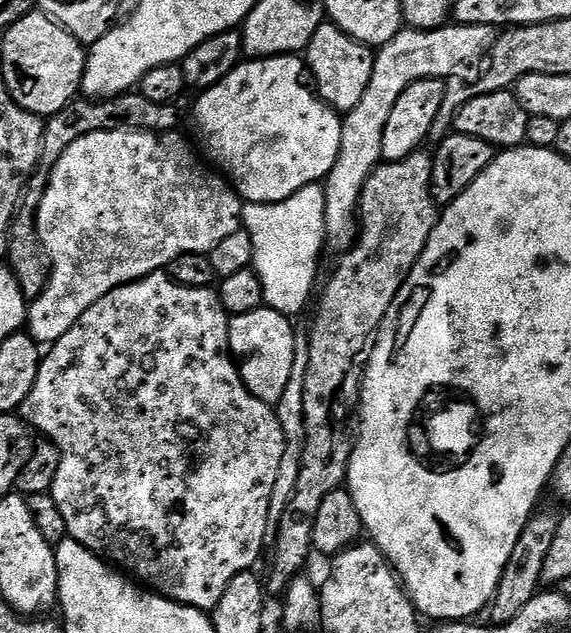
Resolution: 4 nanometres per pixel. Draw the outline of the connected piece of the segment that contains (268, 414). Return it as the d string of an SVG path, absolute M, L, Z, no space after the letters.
M165 271L154 272L142 280L133 280L104 294L100 302L84 310L68 334L49 345L36 374L36 386L32 386L32 394L28 394L20 409L20 415L27 425L34 430L39 428L41 435L51 440L62 455L60 470L49 495L53 496L56 506L60 506L60 514L64 514L67 537L80 542L80 546L95 556L101 556L111 565L125 570L131 577L139 576L134 578L153 591L175 600L177 604L187 604L207 614L213 613L220 598L224 598L224 590L232 578L236 578L236 574L255 567L253 564L266 544L266 528L271 527L272 486L276 486L276 474L280 474L280 462L284 462L286 449L284 430L277 411L253 396L242 380L230 350L230 321L231 317L224 310L213 287L180 286Z

